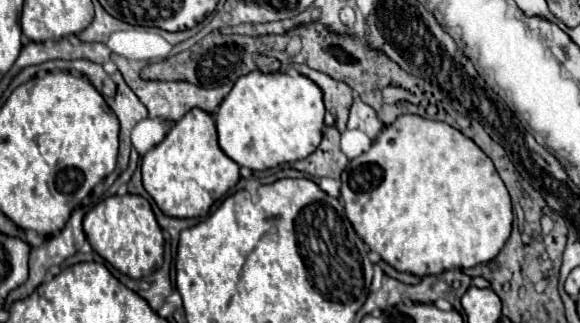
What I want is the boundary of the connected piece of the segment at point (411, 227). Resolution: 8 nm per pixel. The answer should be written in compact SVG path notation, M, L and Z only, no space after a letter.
M400 115L392 125L388 125L380 135L378 139L374 141L374 145L364 151L360 157L356 159L350 159L350 163L346 165L346 169L342 171L342 187L340 187L340 197L344 199L344 209L348 213L348 219L352 221L352 227L356 229L356 233L362 237L362 241L370 247L370 251L376 251L390 267L394 267L396 271L402 271L402 273L412 273L412 275L418 275L418 277L424 277L424 275L438 275L438 273L444 273L452 267L458 267L458 269L468 269L468 267L476 267L476 265L482 265L482 263L488 263L492 261L500 249L504 247L504 243L508 241L510 237L510 231L512 231L512 221L514 221L514 215L512 215L512 203L510 203L510 195L508 195L508 189L504 185L504 181L500 179L494 163L488 159L488 155L468 137L464 137L458 129L450 127L448 123L442 123L442 121L432 121L432 119L424 119L424 117L418 117L418 115Z

